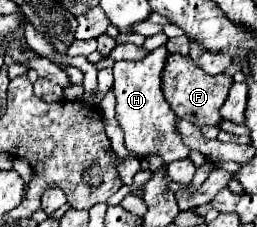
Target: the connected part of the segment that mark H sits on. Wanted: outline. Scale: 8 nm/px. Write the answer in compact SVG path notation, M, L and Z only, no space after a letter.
M160 46L140 62L114 62L114 94L116 94L116 120L124 132L126 150L140 158L160 156L164 164L170 164L174 160L186 158L190 148L182 144L180 134L174 126L176 114L170 110L168 102L162 96L160 76L166 56L168 50Z

